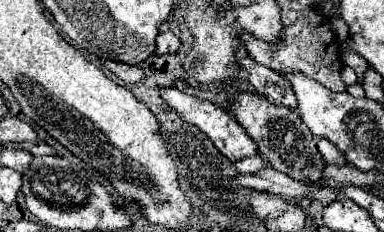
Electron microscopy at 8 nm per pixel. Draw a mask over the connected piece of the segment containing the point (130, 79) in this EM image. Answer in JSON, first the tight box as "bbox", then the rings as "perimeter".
{"bbox":[108,61,144,83],"perimeter":[[[108,61],[108,69],[124,83],[138,83],[144,79],[144,71],[138,65],[124,65],[116,61]]]}

